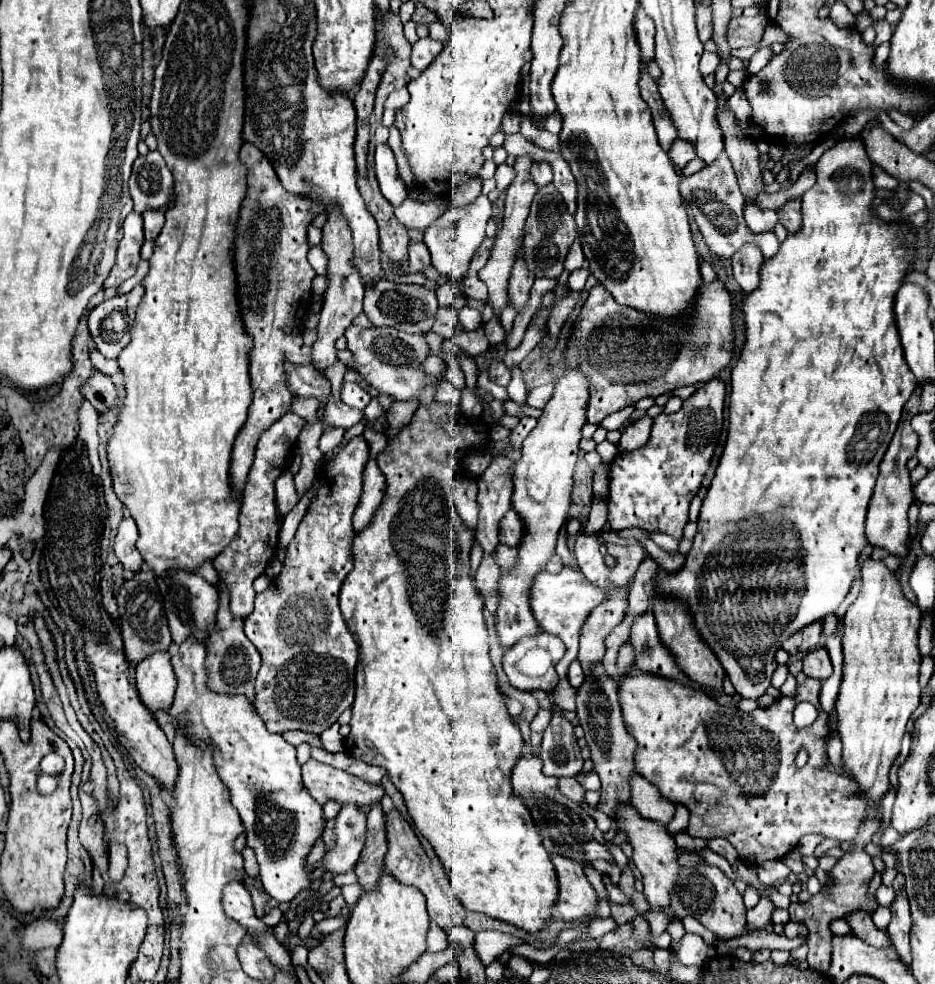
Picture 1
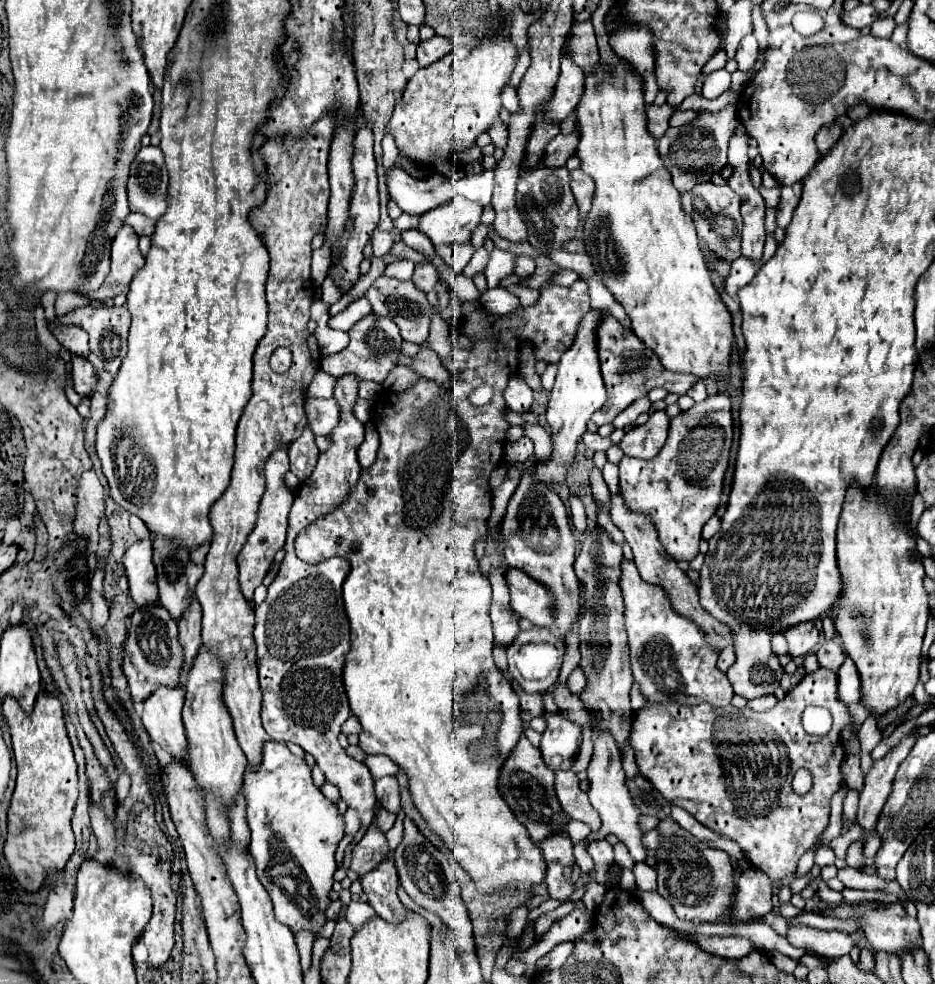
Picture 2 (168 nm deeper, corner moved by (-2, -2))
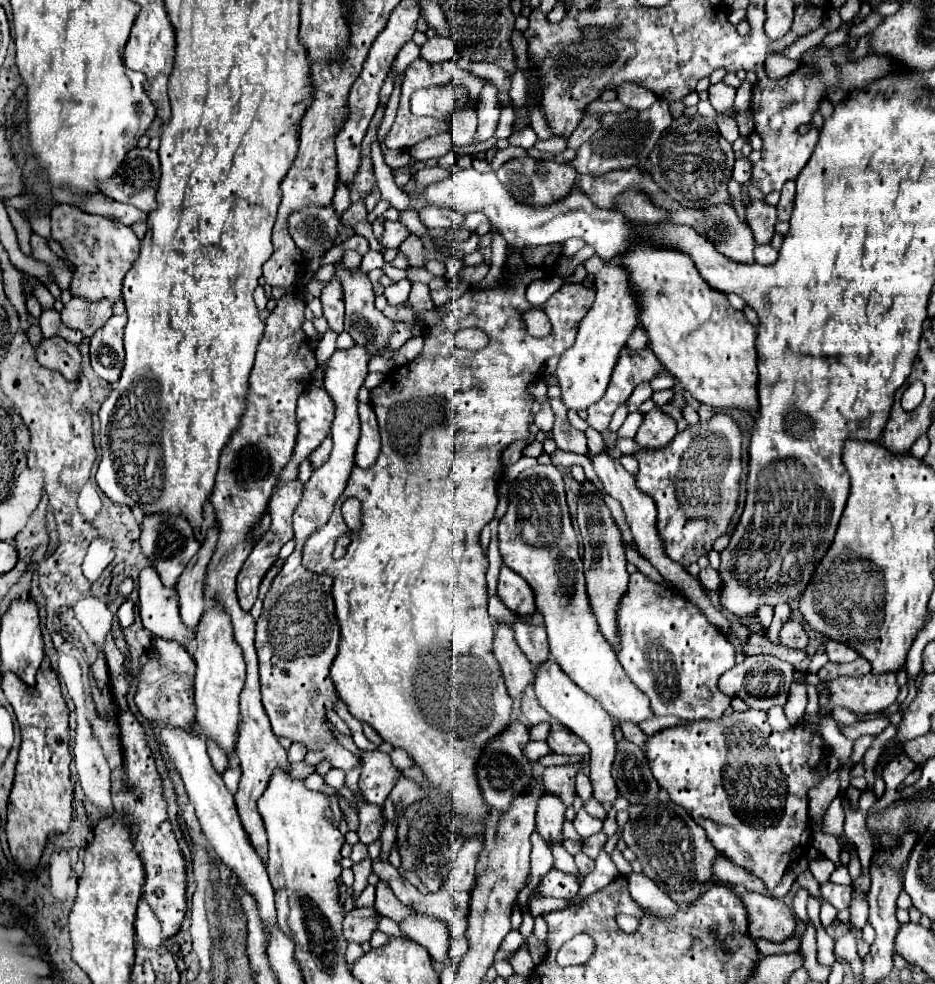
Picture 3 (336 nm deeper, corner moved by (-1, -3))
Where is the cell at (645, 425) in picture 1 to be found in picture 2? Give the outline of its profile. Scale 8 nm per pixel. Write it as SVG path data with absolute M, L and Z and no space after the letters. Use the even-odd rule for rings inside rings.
M653 411L649 421L637 425L625 433L619 447L625 455L639 459L653 459L667 441L669 417L665 411Z

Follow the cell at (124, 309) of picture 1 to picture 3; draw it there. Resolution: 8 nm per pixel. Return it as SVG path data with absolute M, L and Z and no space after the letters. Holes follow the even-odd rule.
M112 316L90 338L90 362L94 372L106 382L116 382L124 366L124 336L126 316Z

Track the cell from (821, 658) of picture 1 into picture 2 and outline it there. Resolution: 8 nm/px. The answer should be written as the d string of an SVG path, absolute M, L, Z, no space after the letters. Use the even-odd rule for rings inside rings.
M829 639L829 641L825 641L825 643L819 647L819 651L817 651L819 665L821 665L821 667L827 667L827 669L833 669L833 671L837 671L837 669L843 665L845 657L847 657L847 653L843 651L839 639Z

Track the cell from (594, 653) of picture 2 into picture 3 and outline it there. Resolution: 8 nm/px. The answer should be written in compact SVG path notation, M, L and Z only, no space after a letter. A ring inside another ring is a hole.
M588 482L582 486L582 498L578 498L578 528L584 542L584 576L586 576L586 590L590 608L594 610L598 628L606 642L618 650L620 646L620 632L618 632L618 600L622 600L622 592L626 592L628 584L628 570L626 570L626 556L620 544L620 532L614 524L610 510L606 508L602 496L596 488Z

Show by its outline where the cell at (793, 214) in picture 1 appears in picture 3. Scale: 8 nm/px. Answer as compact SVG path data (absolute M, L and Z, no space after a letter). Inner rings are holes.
M786 182L784 188L782 188L780 202L776 206L778 208L778 220L782 220L782 222L790 220L790 212L792 212L792 206L794 206L794 194L796 194L796 184Z

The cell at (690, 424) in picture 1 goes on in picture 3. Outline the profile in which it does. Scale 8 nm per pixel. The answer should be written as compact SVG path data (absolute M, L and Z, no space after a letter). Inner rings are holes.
M716 412L710 420L700 420L696 424L690 424L684 432L678 432L674 440L654 454L636 452L634 458L638 460L638 474L636 474L636 486L652 496L658 508L658 532L664 540L666 554L682 564L684 568L696 562L700 556L706 556L712 548L712 542L726 532L728 522L736 510L738 502L738 480L742 472L740 464L742 456L742 438L740 428L728 414Z

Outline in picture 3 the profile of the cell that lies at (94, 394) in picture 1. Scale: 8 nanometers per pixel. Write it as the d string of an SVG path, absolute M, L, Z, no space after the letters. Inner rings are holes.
M62 338L42 340L42 344L36 348L36 358L42 366L58 370L70 382L76 382L82 374L82 354L78 346Z

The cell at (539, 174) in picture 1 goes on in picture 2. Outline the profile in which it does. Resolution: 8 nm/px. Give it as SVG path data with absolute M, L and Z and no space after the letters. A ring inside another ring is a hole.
M573 131L569 135L557 135L551 139L551 143L545 147L545 163L551 167L563 167L565 161L575 155L575 147L579 143L579 133Z

